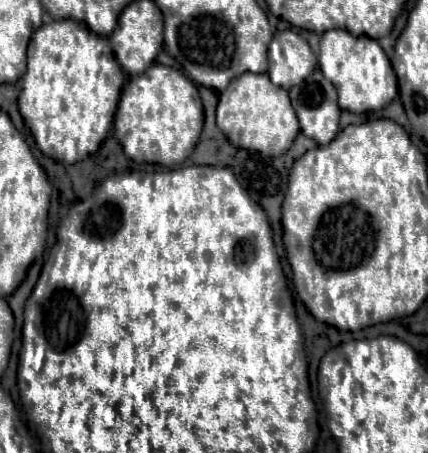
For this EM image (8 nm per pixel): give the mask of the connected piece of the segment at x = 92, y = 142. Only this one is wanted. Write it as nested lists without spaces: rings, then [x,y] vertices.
[[[55,19],[41,25],[31,37],[19,111],[45,155],[59,163],[77,163],[95,153],[106,140],[123,81],[123,69],[113,57],[107,39],[87,29],[81,21]]]

